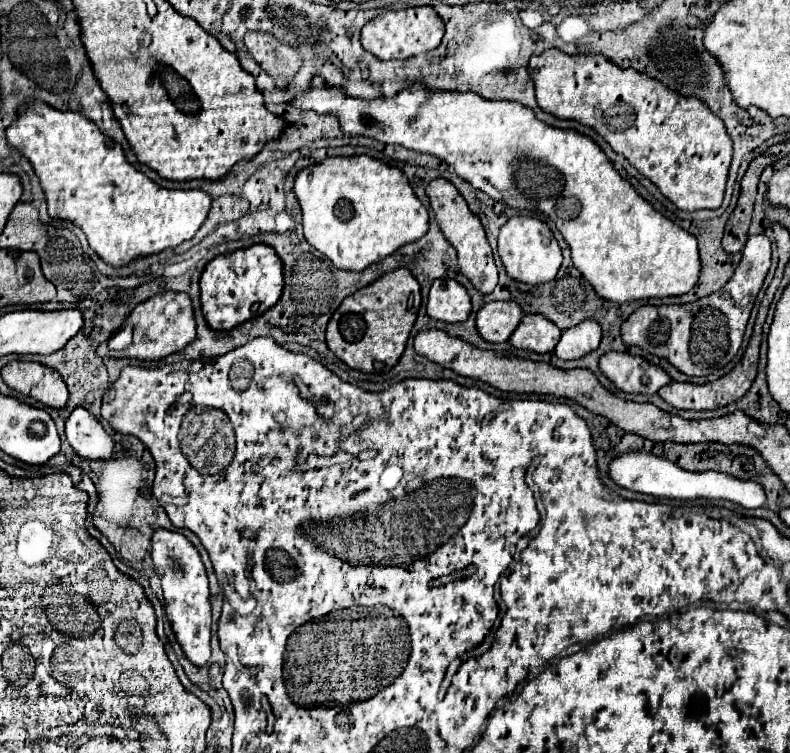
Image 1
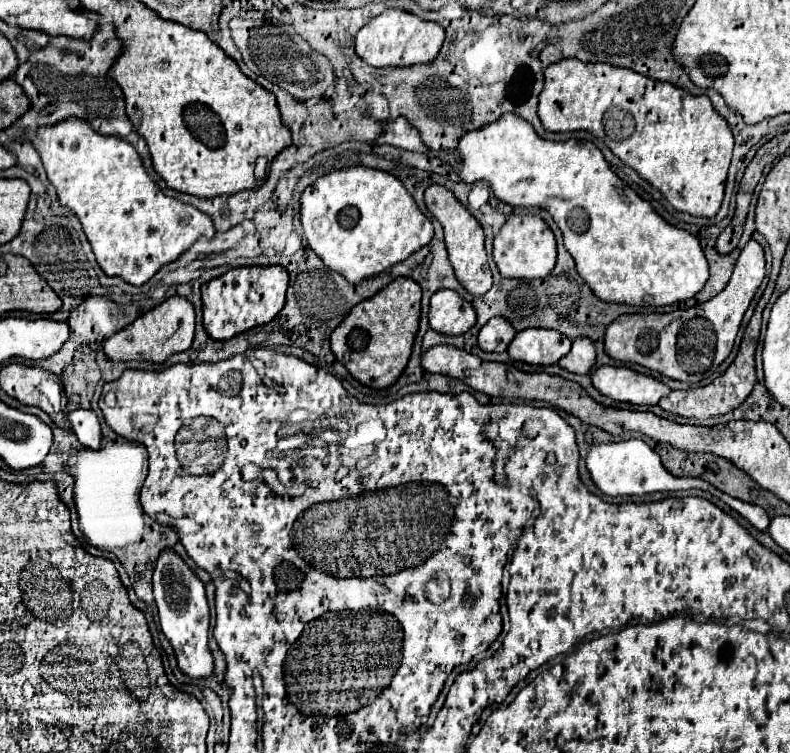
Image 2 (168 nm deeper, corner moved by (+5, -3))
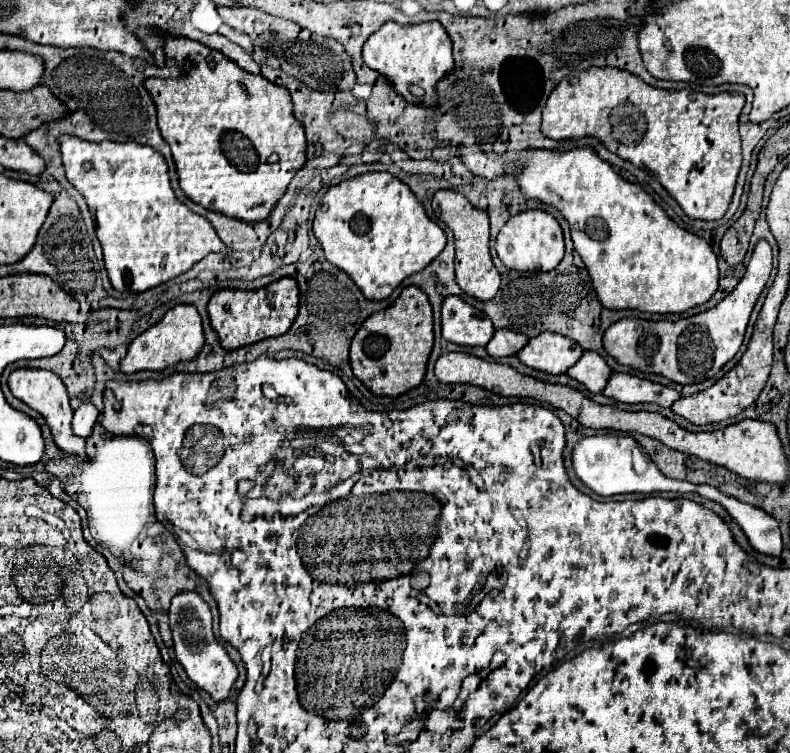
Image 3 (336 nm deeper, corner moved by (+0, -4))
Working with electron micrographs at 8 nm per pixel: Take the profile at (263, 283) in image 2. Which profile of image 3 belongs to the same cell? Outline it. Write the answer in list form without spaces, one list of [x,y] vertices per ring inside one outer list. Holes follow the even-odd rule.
[[[282,278],[260,290],[220,290],[208,302],[208,314],[212,328],[216,330],[222,348],[236,350],[248,344],[256,344],[266,338],[282,336],[290,330],[298,316],[300,290],[294,278]]]

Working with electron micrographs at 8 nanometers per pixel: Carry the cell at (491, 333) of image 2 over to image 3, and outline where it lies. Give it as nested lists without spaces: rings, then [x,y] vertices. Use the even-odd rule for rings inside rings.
[[[498,330],[494,340],[488,342],[486,350],[490,356],[494,358],[502,358],[502,356],[514,356],[518,354],[524,346],[528,344],[528,338],[526,336],[520,336],[512,330]]]

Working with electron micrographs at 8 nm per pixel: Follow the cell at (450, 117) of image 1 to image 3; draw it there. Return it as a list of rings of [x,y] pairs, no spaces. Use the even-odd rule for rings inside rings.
[[[574,148],[568,152],[524,152],[524,166],[516,178],[522,194],[526,198],[536,198],[558,208],[564,218],[570,222],[572,242],[576,252],[582,256],[596,298],[604,308],[610,310],[642,310],[650,314],[668,314],[668,312],[686,312],[688,308],[708,302],[718,290],[718,262],[710,244],[694,236],[680,226],[676,226],[666,212],[646,194],[638,184],[632,184],[620,178],[612,166],[596,156],[592,148]]]

